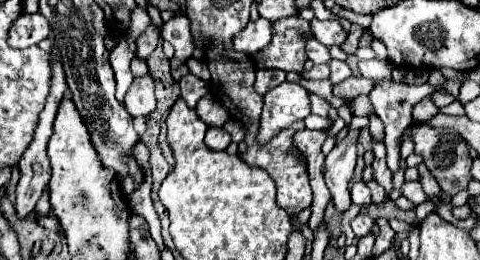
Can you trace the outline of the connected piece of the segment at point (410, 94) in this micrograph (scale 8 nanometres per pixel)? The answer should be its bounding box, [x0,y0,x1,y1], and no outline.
[358,59,434,173]

